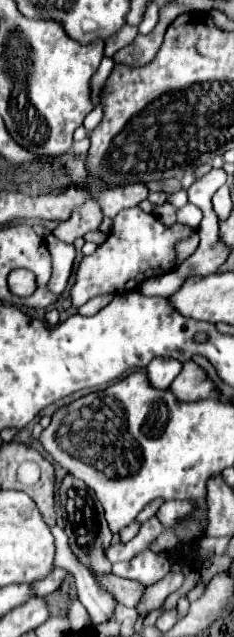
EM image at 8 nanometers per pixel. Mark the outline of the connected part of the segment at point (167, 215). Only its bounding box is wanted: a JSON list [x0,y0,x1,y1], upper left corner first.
[155,203,177,225]

